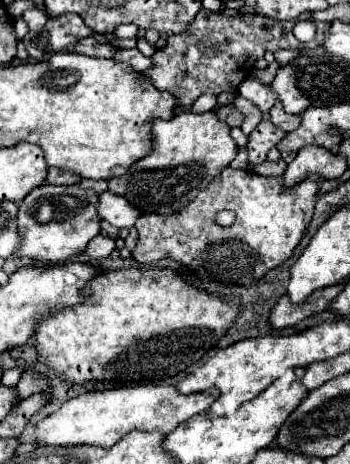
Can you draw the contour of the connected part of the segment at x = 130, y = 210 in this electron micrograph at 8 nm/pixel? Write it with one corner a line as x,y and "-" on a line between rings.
104,192
104,194
100,194
98,214
102,216
102,220
114,224
116,228
132,228
142,212
134,210
134,206
130,206
130,202
126,202
126,198

